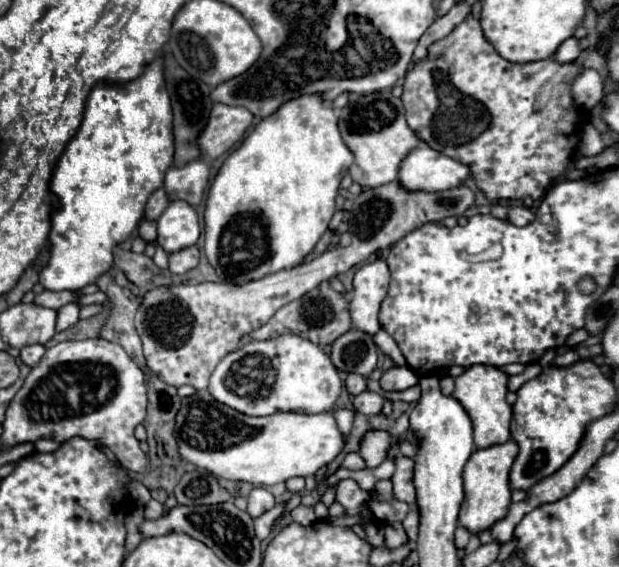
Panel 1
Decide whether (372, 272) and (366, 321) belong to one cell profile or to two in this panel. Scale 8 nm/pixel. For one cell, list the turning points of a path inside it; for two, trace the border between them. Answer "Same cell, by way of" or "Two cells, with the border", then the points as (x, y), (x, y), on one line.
Same cell, by way of (369, 309), (364, 320)

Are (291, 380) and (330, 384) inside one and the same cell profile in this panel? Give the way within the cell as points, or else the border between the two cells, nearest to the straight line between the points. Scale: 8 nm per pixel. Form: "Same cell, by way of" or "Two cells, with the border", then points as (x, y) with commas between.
Same cell, by way of (332, 378)

